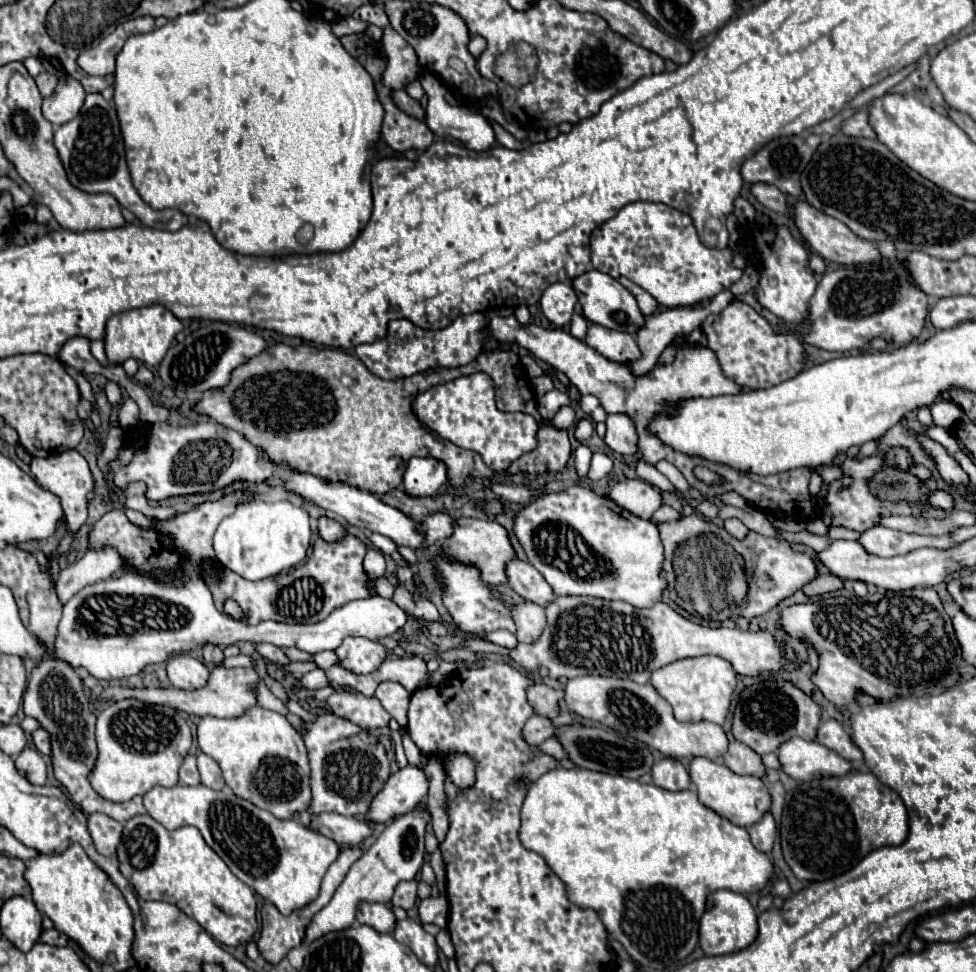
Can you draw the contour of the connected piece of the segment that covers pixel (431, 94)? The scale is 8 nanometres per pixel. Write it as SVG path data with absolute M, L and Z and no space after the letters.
M423 72L419 78L428 96L427 108L425 108L425 124L429 126L429 130L437 138L449 140L451 144L457 144L457 146L463 146L463 148L469 148L469 150L477 150L477 152L489 148L489 144L495 144L495 134L493 134L493 128L491 128L491 122L481 112L475 112L475 110L465 108L465 106L447 104L445 102L447 88L443 86L443 82L435 74Z

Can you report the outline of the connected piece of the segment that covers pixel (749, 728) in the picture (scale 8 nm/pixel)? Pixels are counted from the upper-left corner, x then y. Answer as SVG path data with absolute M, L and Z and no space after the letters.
M775 678L755 682L753 686L745 688L741 692L741 700L733 714L733 736L753 748L757 754L769 754L777 752L783 742L789 738L803 738L803 740L815 740L817 728L821 722L821 708L797 686L781 680L781 686Z

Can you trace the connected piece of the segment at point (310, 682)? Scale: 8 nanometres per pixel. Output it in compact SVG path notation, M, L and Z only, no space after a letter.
M319 668L303 674L301 678L301 686L307 688L307 690L319 690L319 688L325 688L327 686L327 676L325 672L319 672Z

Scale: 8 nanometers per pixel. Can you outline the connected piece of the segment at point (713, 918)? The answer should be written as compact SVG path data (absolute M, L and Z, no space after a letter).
M719 890L711 894L711 906L701 918L699 926L699 946L707 956L719 956L729 952L739 952L747 948L757 938L757 914L751 902L737 892Z

